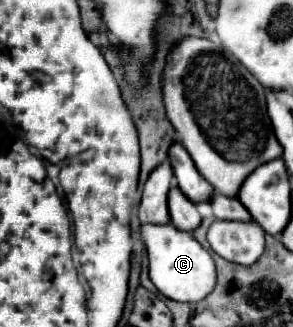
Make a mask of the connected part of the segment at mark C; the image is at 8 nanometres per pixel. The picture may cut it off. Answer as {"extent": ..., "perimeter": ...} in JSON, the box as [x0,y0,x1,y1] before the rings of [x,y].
{"extent":[141,224,215,302],"perimeter":[[[141,224],[141,238],[149,258],[149,278],[155,288],[177,302],[199,302],[215,288],[215,262],[211,254],[183,230],[167,224]]]}

